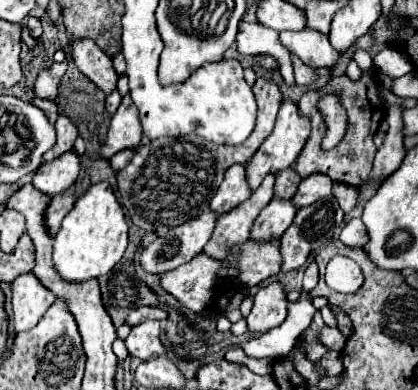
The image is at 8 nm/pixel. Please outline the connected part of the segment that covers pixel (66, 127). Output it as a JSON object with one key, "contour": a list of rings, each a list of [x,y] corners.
{"contour":[[[60,115],[54,126],[56,133],[58,133],[58,141],[52,149],[43,155],[44,162],[50,162],[60,155],[64,155],[66,151],[70,151],[74,147],[76,137],[78,137],[78,129],[74,127],[74,123],[66,115]]]}

